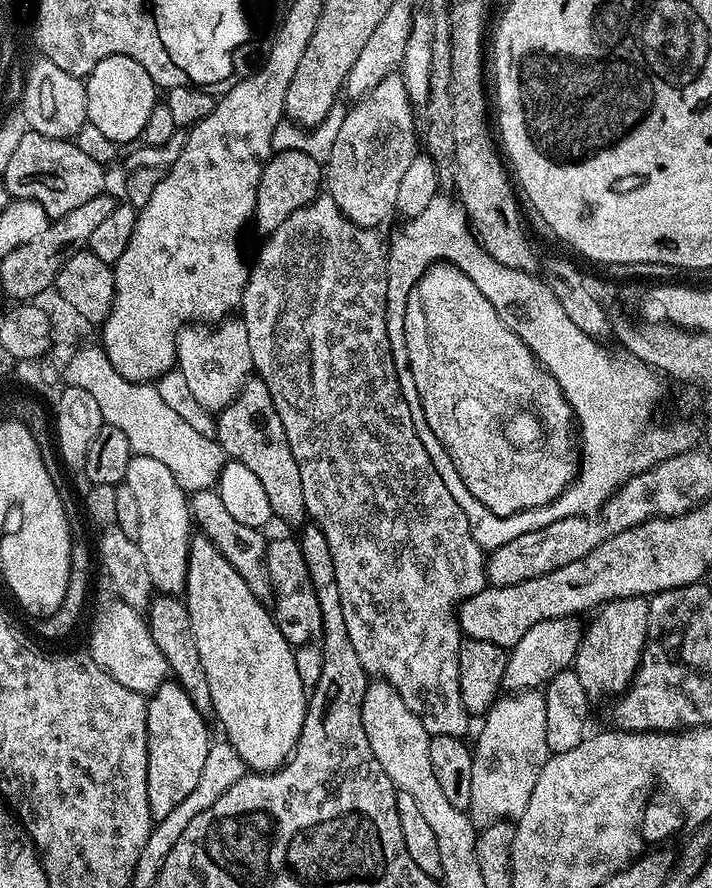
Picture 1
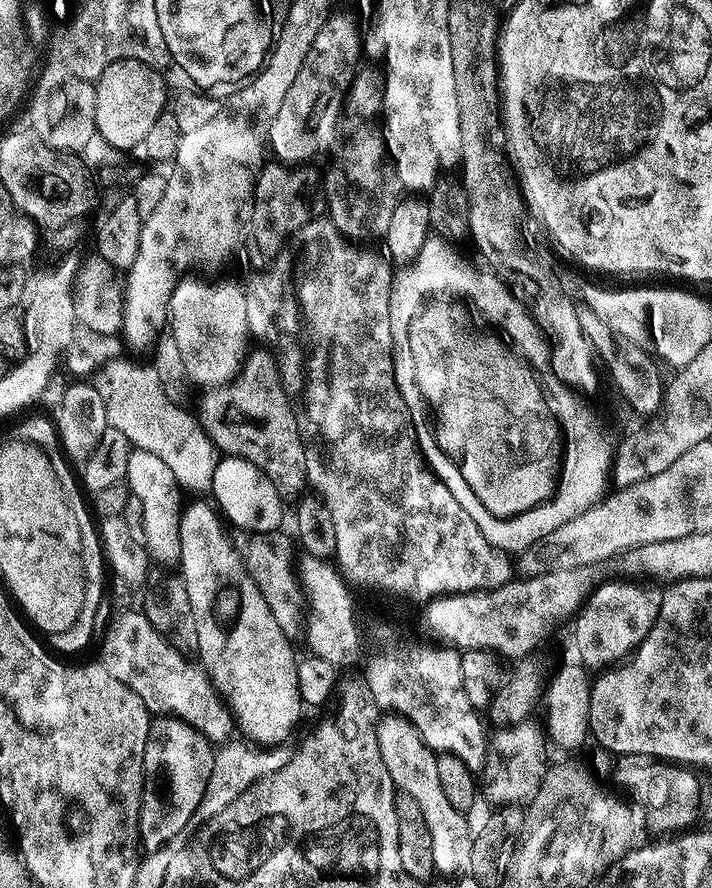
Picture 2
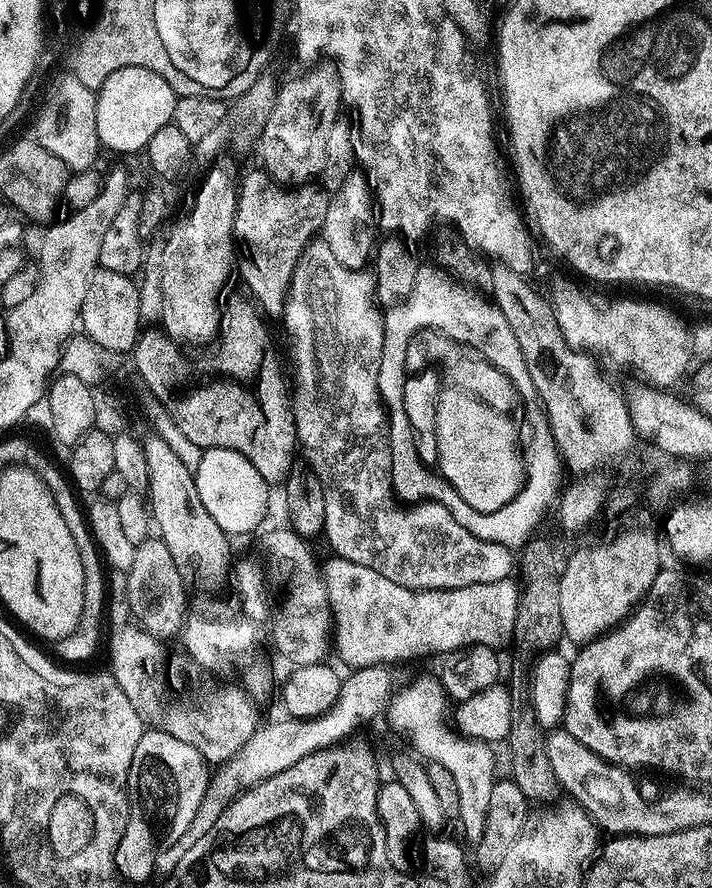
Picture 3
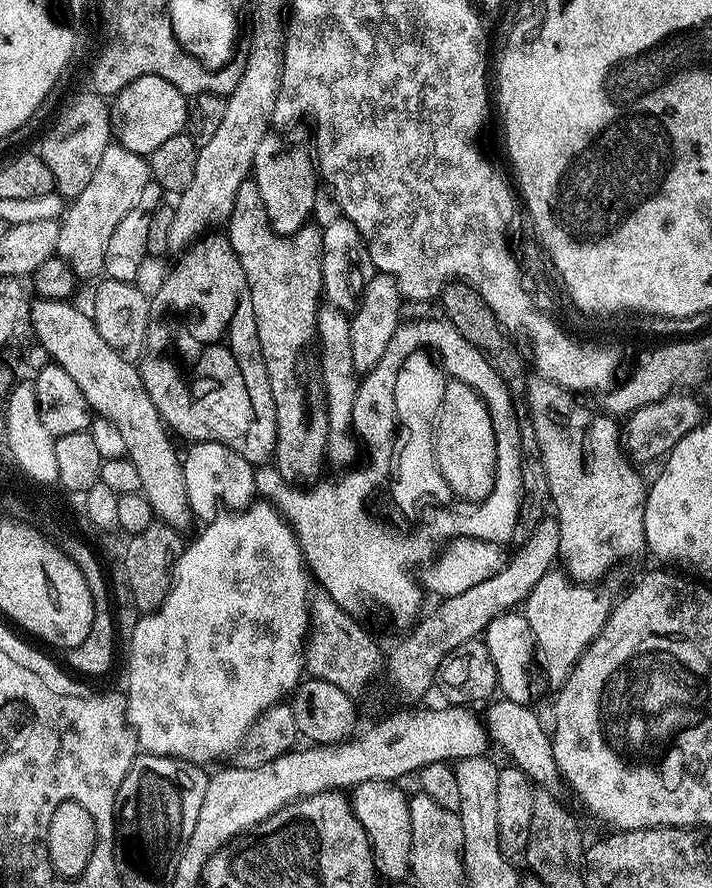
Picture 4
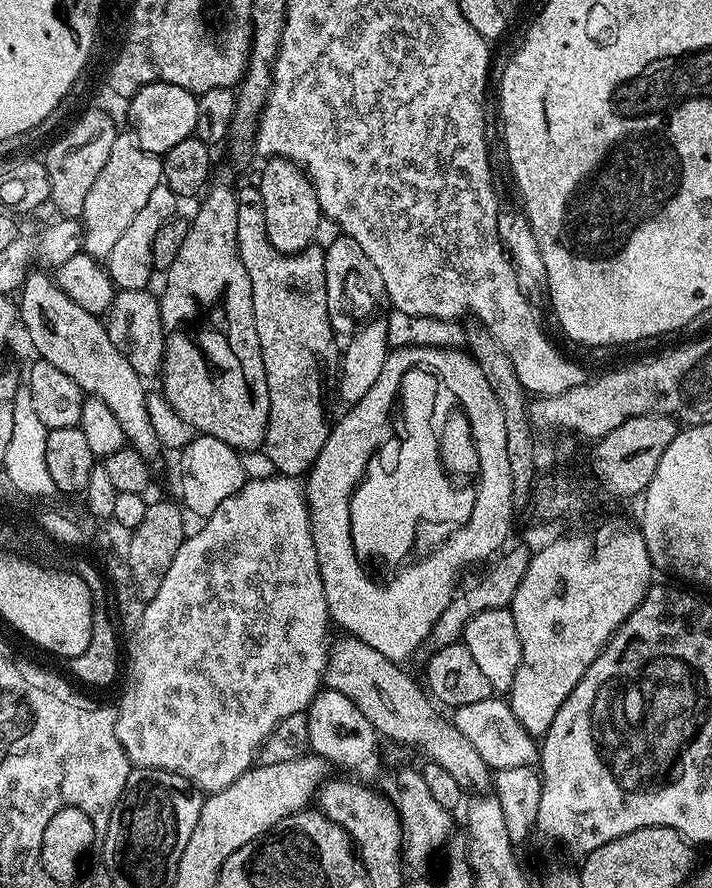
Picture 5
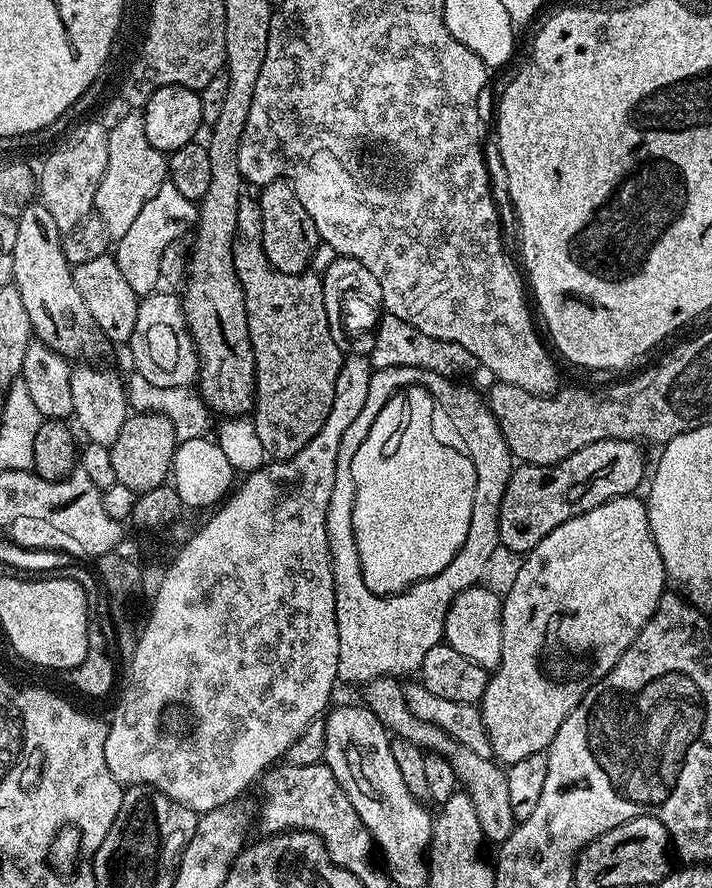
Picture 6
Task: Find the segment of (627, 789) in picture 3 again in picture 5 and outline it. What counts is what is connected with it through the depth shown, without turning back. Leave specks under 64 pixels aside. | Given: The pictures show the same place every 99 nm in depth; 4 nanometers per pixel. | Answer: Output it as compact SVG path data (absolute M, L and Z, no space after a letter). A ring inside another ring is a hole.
M489 698L482 702L470 702L470 706L462 706L451 713L452 725L457 728L474 750L482 754L482 762L495 770L510 766L535 765L538 760L538 744L512 713L512 705L504 698Z

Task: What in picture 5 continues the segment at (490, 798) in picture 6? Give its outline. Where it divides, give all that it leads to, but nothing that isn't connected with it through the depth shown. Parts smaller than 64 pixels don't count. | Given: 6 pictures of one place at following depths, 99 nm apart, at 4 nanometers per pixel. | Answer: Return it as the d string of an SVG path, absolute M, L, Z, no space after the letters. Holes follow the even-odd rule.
M347 634L337 637L337 640L335 637L331 641L328 650L328 665L324 671L324 684L327 687L350 698L350 702L362 710L366 722L370 722L370 726L374 726L385 741L413 744L418 751L425 752L427 759L442 766L442 770L447 770L465 793L472 794L493 787L494 772L486 762L482 762L482 754L470 746L469 740L452 725L451 719L438 710L429 693L421 685L420 689L400 669L403 667L397 661L386 658L386 654L378 654L374 646L366 646L358 638Z

